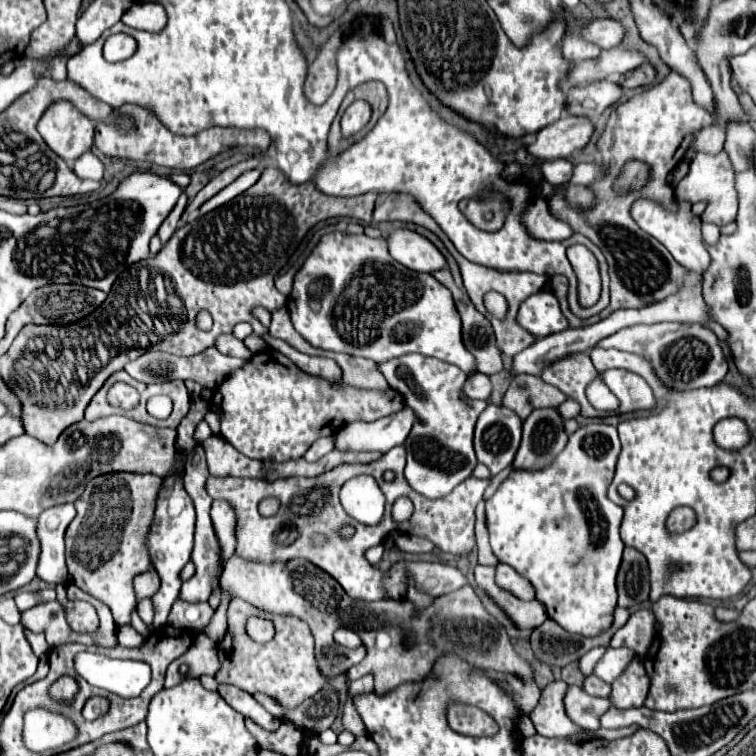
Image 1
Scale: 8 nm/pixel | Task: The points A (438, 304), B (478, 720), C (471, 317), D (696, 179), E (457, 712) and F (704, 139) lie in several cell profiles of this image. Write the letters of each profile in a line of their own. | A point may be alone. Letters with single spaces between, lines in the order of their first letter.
A
B E
C
D
F

